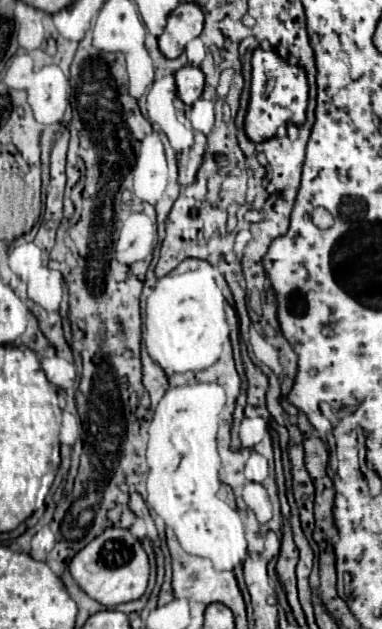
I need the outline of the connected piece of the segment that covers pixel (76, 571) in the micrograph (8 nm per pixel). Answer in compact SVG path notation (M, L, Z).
M110 527L72 557L70 573L86 595L102 603L104 607L114 607L140 599L144 595L150 577L150 563L146 551L142 549L142 543L128 529Z

